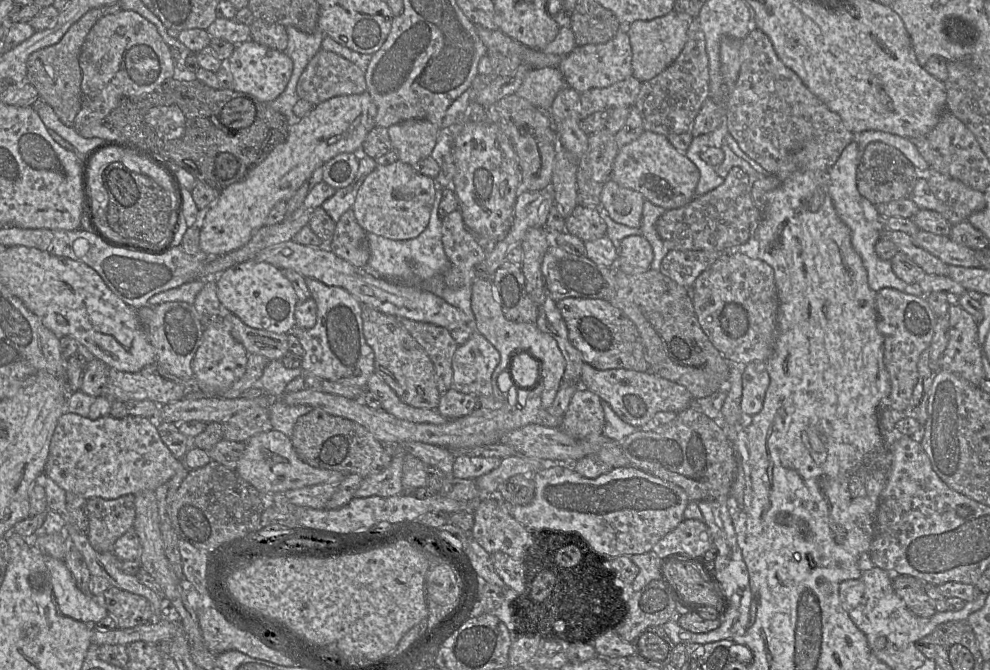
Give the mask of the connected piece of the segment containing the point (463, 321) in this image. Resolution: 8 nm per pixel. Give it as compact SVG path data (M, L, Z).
M288 240L262 249L255 255L254 260L269 263L280 270L292 269L305 278L314 278L326 285L341 287L362 305L368 305L388 315L434 324L449 331L470 324L462 311L434 293L418 287L397 284L380 276L372 276L363 268L341 259L326 246L305 246Z

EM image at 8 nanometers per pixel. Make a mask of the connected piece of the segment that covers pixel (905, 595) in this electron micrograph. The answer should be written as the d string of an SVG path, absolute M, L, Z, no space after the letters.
M893 575L893 589L914 615L929 618L936 613L924 581L908 575Z

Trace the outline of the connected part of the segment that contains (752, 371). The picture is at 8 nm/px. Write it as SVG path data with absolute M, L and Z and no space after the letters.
M754 361L742 366L741 410L746 415L754 416L761 411L769 383L766 362Z

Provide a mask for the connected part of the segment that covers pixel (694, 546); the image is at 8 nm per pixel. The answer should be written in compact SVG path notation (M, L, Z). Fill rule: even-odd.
M682 520L672 531L661 538L652 548L660 558L670 556L701 557L713 545L710 529L704 521Z

